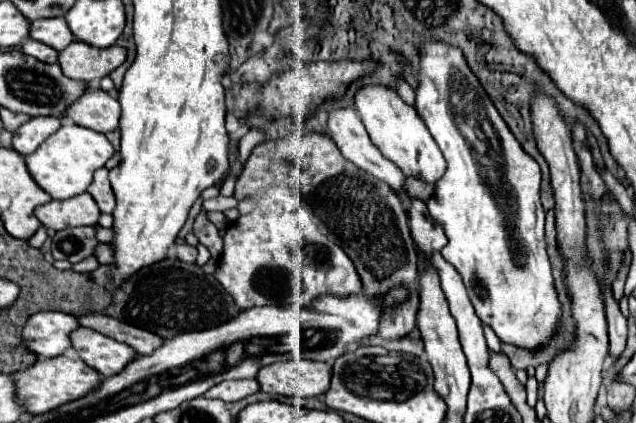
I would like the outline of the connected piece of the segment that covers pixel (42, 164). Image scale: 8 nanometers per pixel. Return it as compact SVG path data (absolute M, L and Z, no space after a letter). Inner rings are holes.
M63 122L61 128L55 134L51 134L33 154L25 156L25 164L39 188L51 194L53 200L67 200L87 190L93 172L105 166L105 162L113 156L113 152L115 150L111 142L103 134L77 126L73 122Z

